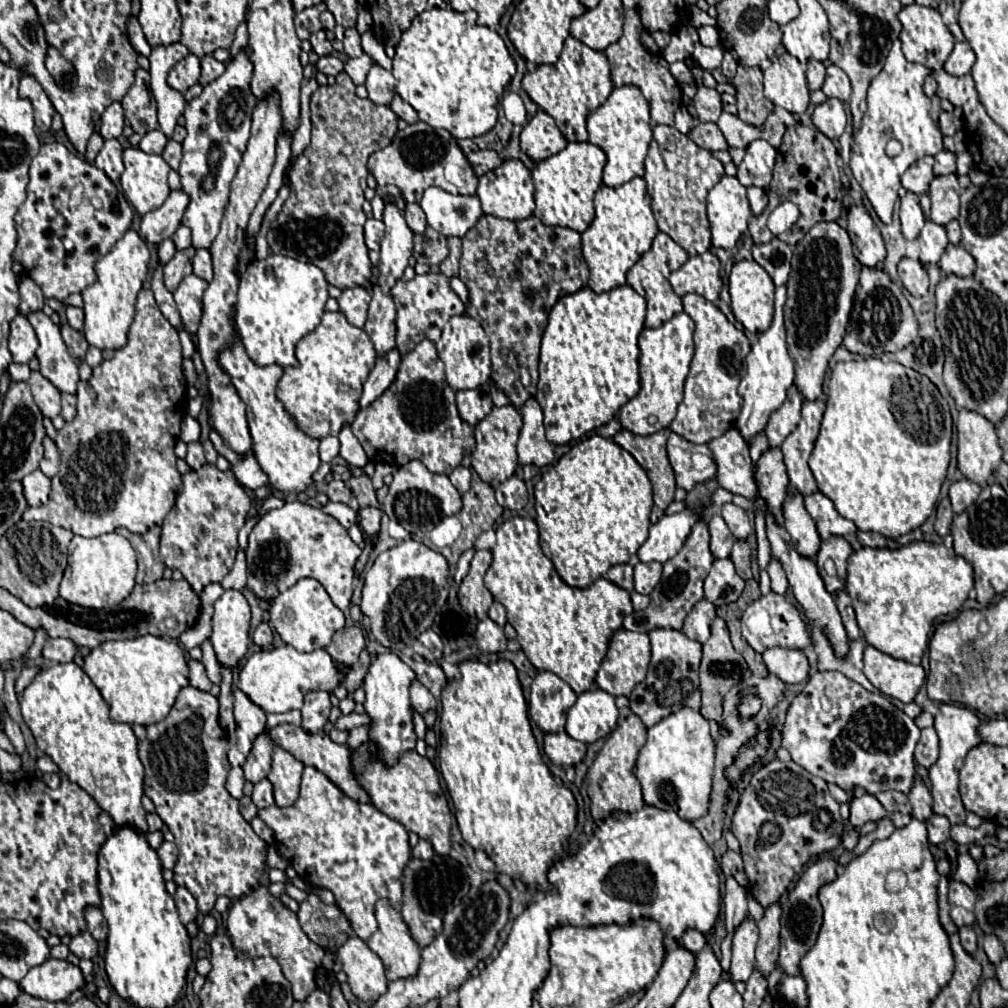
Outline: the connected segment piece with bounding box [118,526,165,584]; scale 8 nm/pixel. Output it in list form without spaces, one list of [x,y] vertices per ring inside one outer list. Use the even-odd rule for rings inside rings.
[[[153,526],[143,535],[130,533],[128,529],[118,529],[118,533],[124,535],[136,549],[136,583],[153,583],[163,578],[165,565],[159,554],[161,527]]]

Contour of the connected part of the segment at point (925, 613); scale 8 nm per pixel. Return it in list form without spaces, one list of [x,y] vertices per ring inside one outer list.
[[[912,541],[898,549],[874,549],[860,547],[848,557],[848,577],[846,589],[852,597],[852,607],[856,611],[858,627],[862,629],[868,645],[882,649],[882,653],[890,653],[902,661],[910,661],[914,665],[920,663],[924,651],[928,649],[928,641],[936,619],[946,613],[956,613],[962,603],[968,599],[970,589],[974,587],[974,571],[972,565],[958,557],[952,549],[946,549],[942,543],[930,541]]]

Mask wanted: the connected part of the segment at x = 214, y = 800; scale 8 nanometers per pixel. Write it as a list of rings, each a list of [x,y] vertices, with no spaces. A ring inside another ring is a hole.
[[[184,687],[168,713],[168,717],[148,731],[148,751],[142,753],[142,763],[146,769],[144,777],[144,793],[156,805],[156,813],[168,825],[172,835],[176,837],[176,845],[180,849],[180,859],[174,867],[174,881],[180,887],[186,887],[198,901],[198,909],[206,915],[214,909],[216,897],[230,897],[238,899],[250,893],[262,873],[266,863],[266,843],[260,839],[250,823],[238,811],[238,799],[234,799],[224,783],[226,775],[232,769],[228,763],[228,737],[218,723],[218,699],[206,691],[196,687]]]

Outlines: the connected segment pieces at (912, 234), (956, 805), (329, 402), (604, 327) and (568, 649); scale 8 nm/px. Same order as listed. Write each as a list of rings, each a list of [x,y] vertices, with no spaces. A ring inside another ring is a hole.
[[[906,193],[902,199],[900,199],[900,221],[902,221],[902,233],[906,239],[914,241],[924,225],[924,215],[922,215],[922,209],[920,209],[920,201],[918,201],[918,195],[914,193]]]
[[[940,705],[938,713],[934,715],[934,729],[940,737],[940,757],[938,761],[928,769],[930,773],[930,781],[932,781],[932,797],[934,797],[934,813],[944,815],[950,819],[950,823],[964,823],[966,821],[966,809],[962,805],[960,793],[958,793],[958,773],[962,767],[962,761],[966,757],[966,751],[970,751],[974,745],[980,745],[980,737],[978,737],[978,725],[982,723],[982,719],[972,713],[966,707],[958,707],[958,705]]]
[[[326,311],[322,317],[322,323],[296,343],[296,359],[298,359],[296,367],[284,369],[284,375],[276,387],[276,397],[280,399],[284,409],[292,415],[296,427],[302,429],[306,435],[310,435],[314,439],[338,435],[344,425],[354,421],[354,417],[360,409],[358,399],[362,395],[362,385],[376,361],[376,353],[374,353],[374,345],[372,345],[370,337],[366,335],[366,331],[350,325],[342,313]]]
[[[630,285],[602,295],[584,287],[556,301],[540,345],[540,381],[534,395],[544,411],[550,443],[564,445],[606,425],[640,391],[638,335],[644,315],[646,299]],[[544,387],[550,389],[548,395],[544,395]]]
[[[512,517],[496,529],[496,545],[492,547],[492,565],[484,577],[484,583],[492,597],[506,607],[508,623],[518,633],[518,643],[538,671],[552,671],[566,681],[576,693],[584,693],[594,687],[594,677],[602,657],[606,655],[612,631],[622,627],[626,615],[632,613],[630,593],[612,581],[600,577],[590,587],[578,589],[566,585],[556,573],[552,561],[542,553],[538,543],[538,527],[528,517]]]

